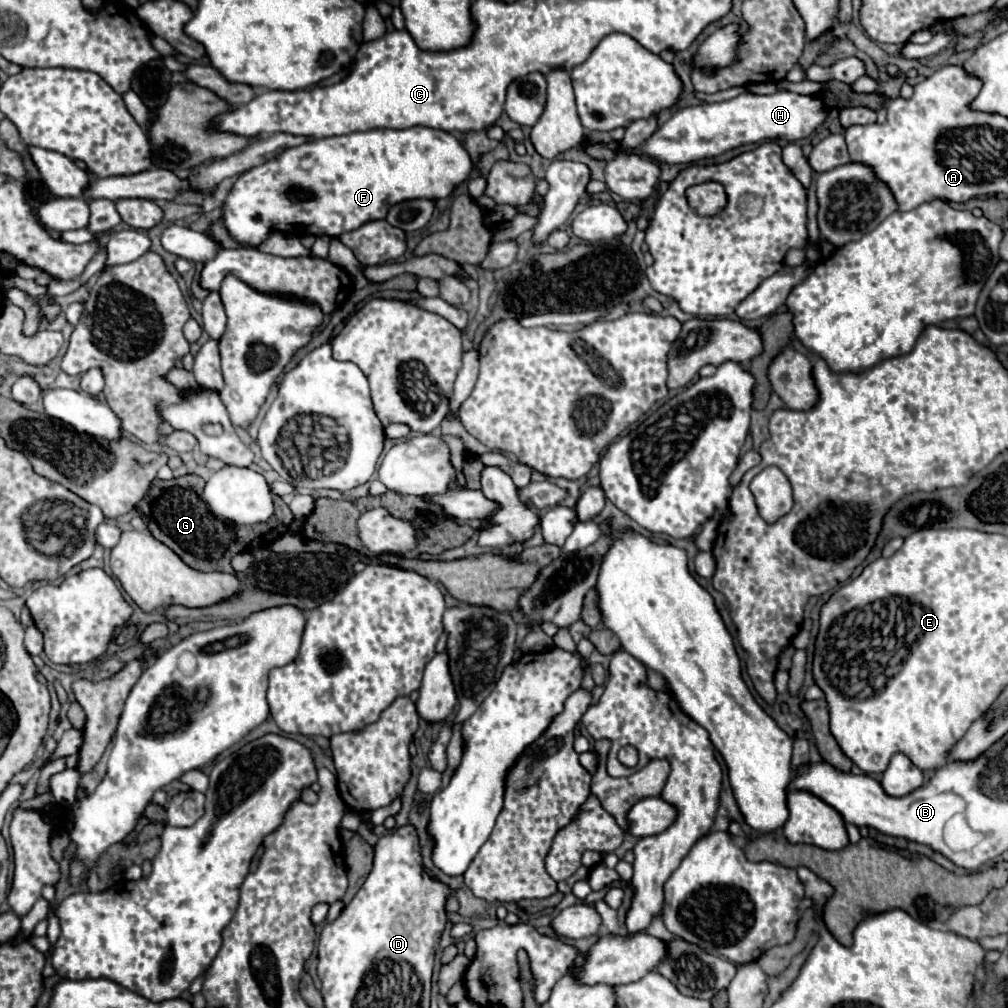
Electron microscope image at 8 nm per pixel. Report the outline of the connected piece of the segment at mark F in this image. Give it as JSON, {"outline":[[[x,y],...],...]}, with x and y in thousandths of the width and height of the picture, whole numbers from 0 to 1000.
{"outline":[[[411,125],[403,129],[381,127],[351,131],[343,135],[327,135],[282,149],[276,157],[242,171],[222,198],[220,212],[228,234],[248,246],[256,244],[268,232],[268,226],[294,234],[325,232],[329,236],[335,236],[341,228],[347,230],[361,220],[383,216],[383,210],[389,202],[411,196],[437,198],[446,194],[448,188],[456,185],[466,171],[466,153],[452,135],[440,129]]]}

